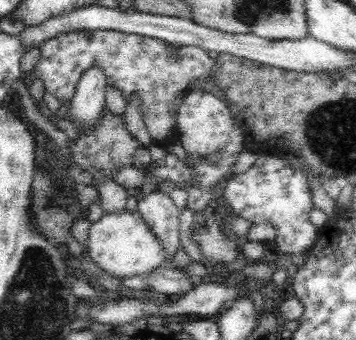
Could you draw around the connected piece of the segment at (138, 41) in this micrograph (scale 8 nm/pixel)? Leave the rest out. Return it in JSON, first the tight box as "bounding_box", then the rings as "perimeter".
{"bounding_box":[34,29,216,144],"perimeter":[[[74,29],[56,33],[39,46],[41,57],[34,68],[35,78],[42,78],[45,88],[61,104],[70,102],[76,92],[76,82],[92,63],[100,65],[107,77],[107,85],[122,90],[124,97],[138,91],[144,101],[143,112],[148,131],[154,144],[169,144],[178,137],[178,100],[192,92],[190,82],[196,78],[208,81],[208,76],[216,68],[215,60],[197,46],[180,46],[179,60],[168,54],[167,42],[156,38],[146,38],[137,34],[111,30]]]}

